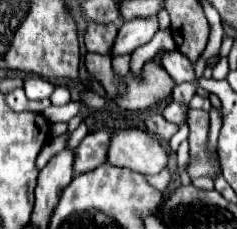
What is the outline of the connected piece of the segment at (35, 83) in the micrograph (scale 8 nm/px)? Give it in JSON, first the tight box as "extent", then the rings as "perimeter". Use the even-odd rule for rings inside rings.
{"extent":[23,78,55,100],"perimeter":[[[27,78],[23,88],[25,88],[29,100],[37,100],[37,98],[49,98],[55,86],[43,78]]]}

